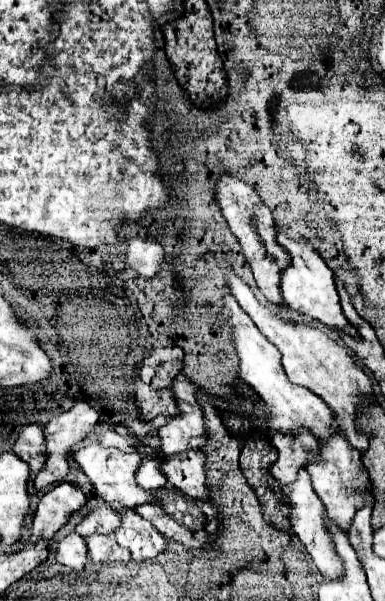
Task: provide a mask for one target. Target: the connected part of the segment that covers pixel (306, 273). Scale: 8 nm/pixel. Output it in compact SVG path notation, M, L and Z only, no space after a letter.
M278 228L278 244L282 244L292 258L292 266L282 272L284 302L292 310L296 310L298 314L304 314L312 320L318 320L332 330L344 330L350 336L358 336L358 330L346 320L346 316L342 312L340 296L336 290L336 282L334 282L334 272L326 266L326 262L318 256L318 252L314 248L310 248L306 242L298 242L298 240L288 238L284 234L284 228Z

